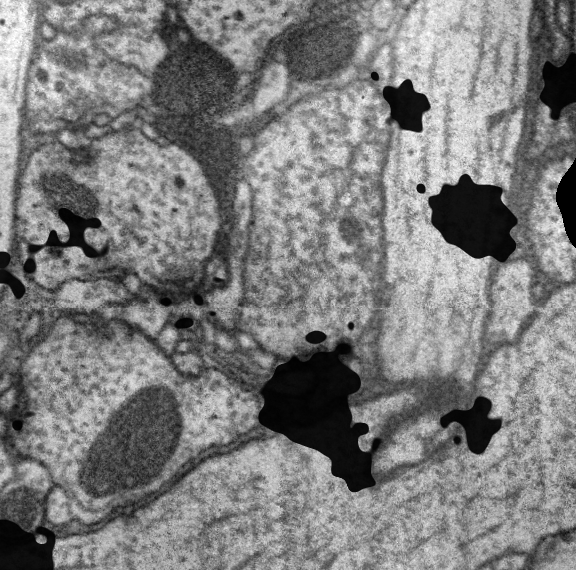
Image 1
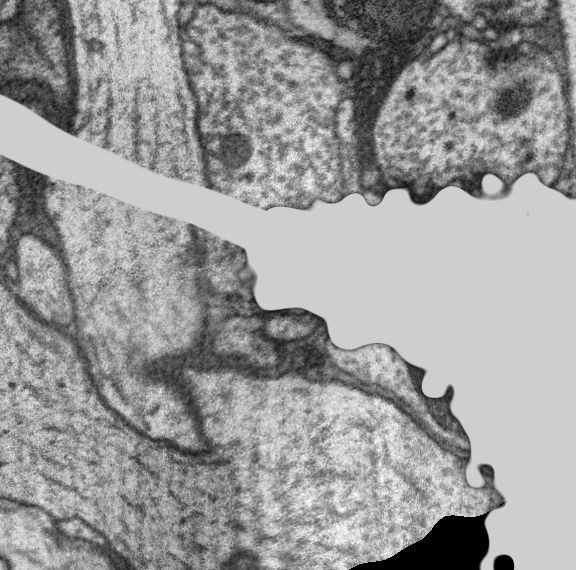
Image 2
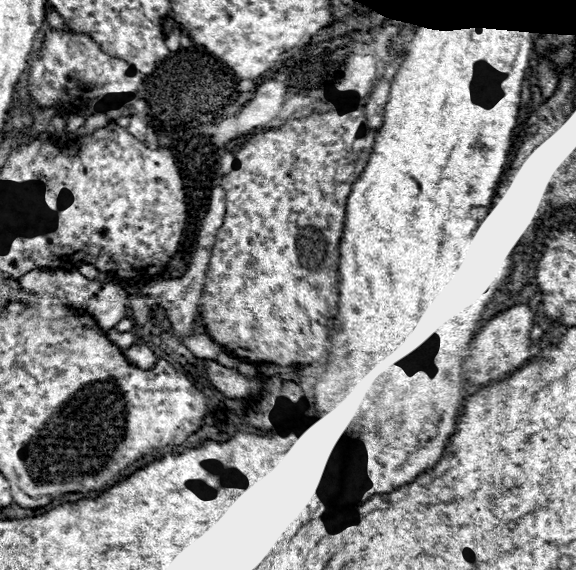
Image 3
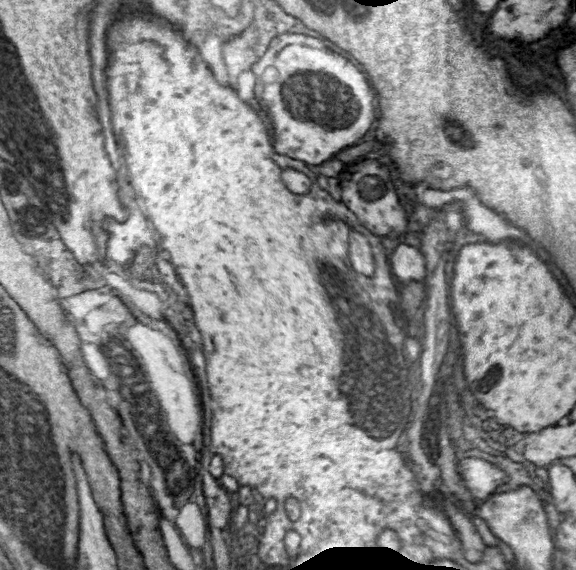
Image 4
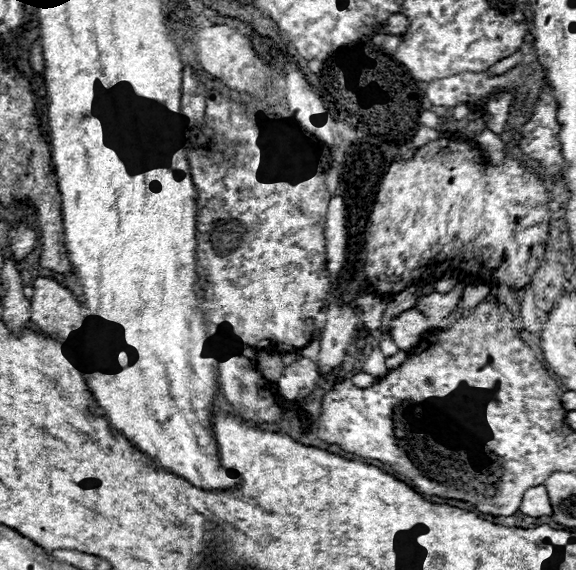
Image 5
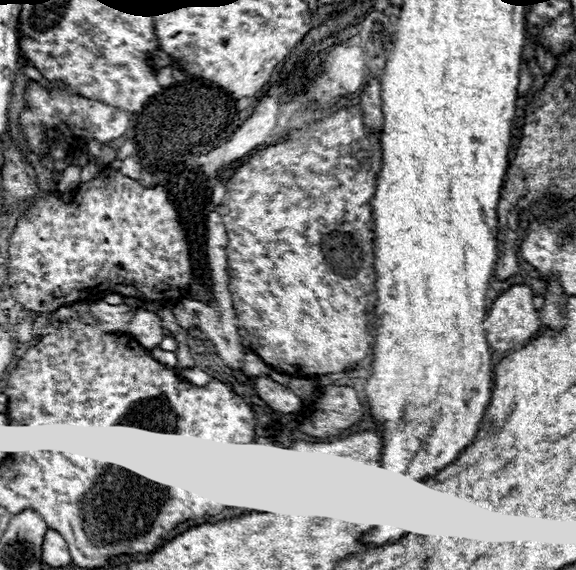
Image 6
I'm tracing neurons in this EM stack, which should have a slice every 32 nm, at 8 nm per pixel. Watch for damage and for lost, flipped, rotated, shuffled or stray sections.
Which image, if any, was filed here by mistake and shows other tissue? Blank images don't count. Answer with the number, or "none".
4

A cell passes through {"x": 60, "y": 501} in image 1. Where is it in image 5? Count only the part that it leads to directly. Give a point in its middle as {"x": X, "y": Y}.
{"x": 537, "y": 504}

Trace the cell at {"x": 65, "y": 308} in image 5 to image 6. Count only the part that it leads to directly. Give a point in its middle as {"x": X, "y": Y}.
{"x": 514, "y": 319}

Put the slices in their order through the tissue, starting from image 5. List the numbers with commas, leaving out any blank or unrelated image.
5, 6, 3, 2, 1

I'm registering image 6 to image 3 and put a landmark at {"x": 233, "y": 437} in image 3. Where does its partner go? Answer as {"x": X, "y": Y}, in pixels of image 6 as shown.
{"x": 289, "y": 444}

